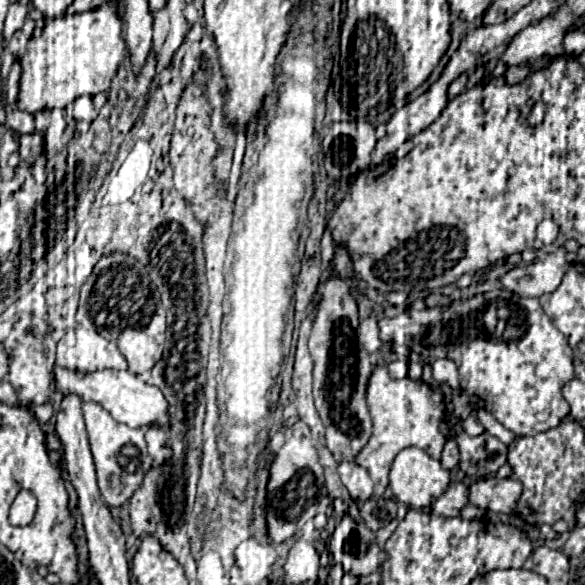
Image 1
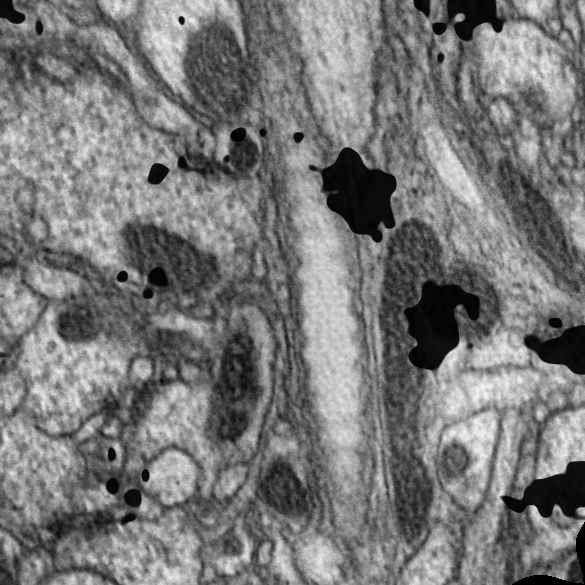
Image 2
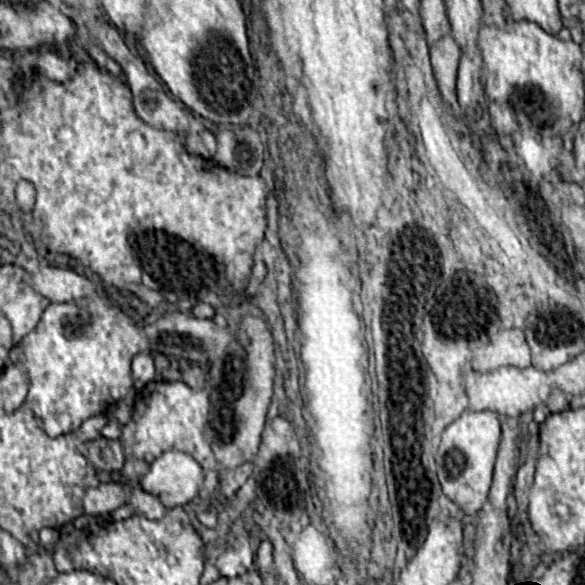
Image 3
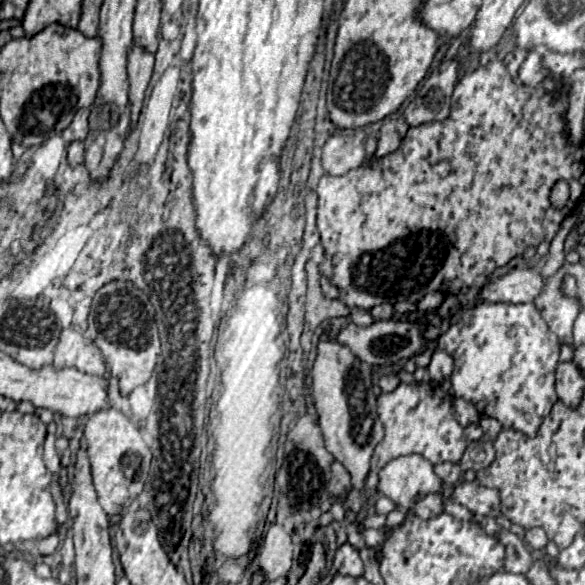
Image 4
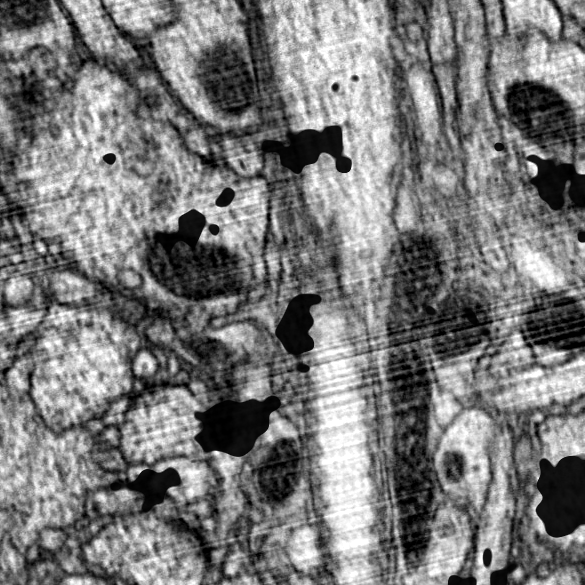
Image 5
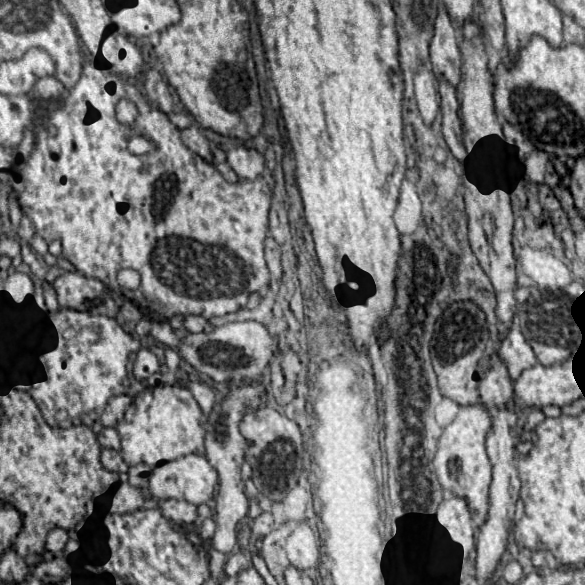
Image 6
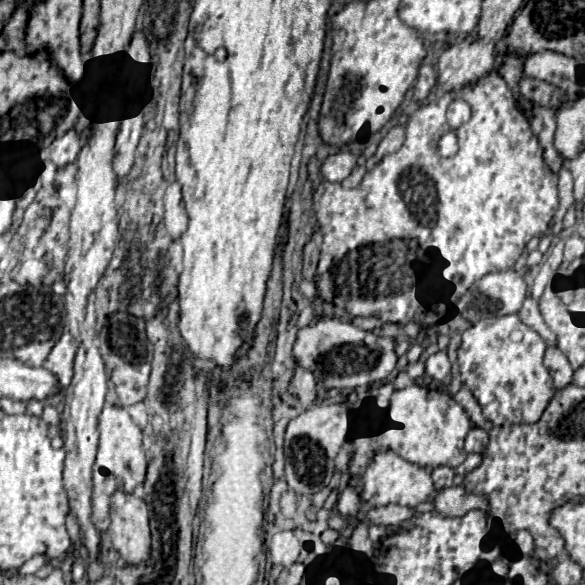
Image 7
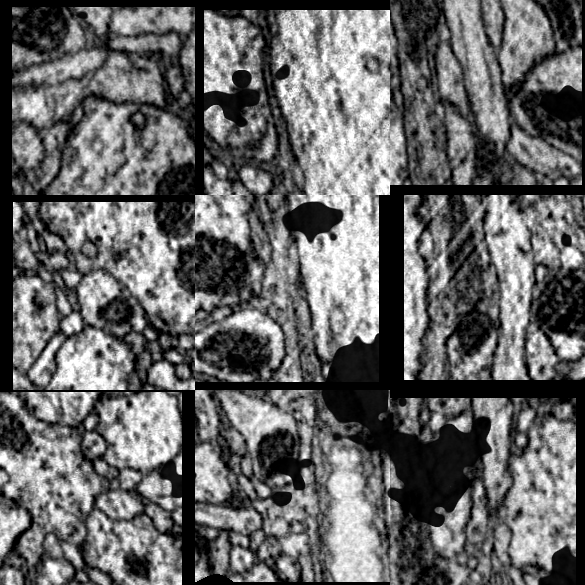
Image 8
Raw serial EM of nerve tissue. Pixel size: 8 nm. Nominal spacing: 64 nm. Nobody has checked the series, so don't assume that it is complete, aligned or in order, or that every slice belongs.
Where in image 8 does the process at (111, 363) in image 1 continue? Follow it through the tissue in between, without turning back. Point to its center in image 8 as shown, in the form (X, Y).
(541, 361)

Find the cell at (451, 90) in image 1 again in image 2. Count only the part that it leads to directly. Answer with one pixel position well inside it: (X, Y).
(109, 67)

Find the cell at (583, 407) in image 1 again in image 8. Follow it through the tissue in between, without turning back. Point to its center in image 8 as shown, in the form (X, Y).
(40, 376)

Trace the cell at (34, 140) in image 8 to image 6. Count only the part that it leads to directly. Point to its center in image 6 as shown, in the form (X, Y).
(6, 116)

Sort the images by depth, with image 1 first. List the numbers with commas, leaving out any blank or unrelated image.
1, 2, 3, 4, 5, 6, 7, 8

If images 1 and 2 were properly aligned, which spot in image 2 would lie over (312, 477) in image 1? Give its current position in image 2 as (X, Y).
(272, 477)

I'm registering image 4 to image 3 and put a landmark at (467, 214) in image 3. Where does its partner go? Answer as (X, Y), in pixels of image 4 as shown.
(117, 214)

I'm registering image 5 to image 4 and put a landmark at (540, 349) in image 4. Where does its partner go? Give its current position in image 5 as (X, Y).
(44, 349)

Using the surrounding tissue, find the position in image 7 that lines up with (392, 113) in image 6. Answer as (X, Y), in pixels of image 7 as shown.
(192, 113)

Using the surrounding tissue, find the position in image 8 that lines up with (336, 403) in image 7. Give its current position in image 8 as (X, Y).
(247, 400)

